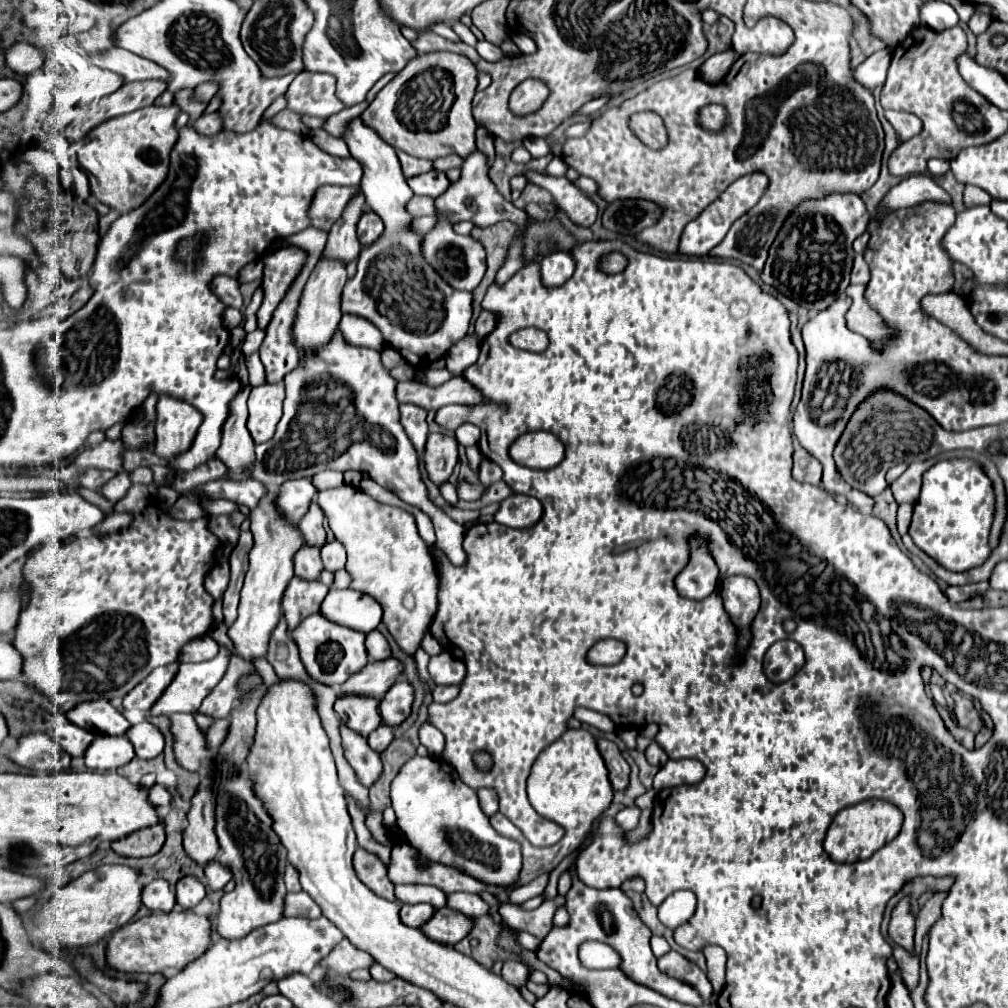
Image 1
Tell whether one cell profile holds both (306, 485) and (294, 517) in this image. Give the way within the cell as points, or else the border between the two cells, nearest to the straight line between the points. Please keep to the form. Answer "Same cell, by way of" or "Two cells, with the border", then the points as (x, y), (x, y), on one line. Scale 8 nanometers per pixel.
Same cell, by way of (296, 498), (290, 512)

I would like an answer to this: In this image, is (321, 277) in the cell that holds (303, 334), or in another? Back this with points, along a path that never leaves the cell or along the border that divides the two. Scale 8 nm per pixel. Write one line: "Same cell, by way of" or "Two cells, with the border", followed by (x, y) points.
Same cell, by way of (310, 306)

